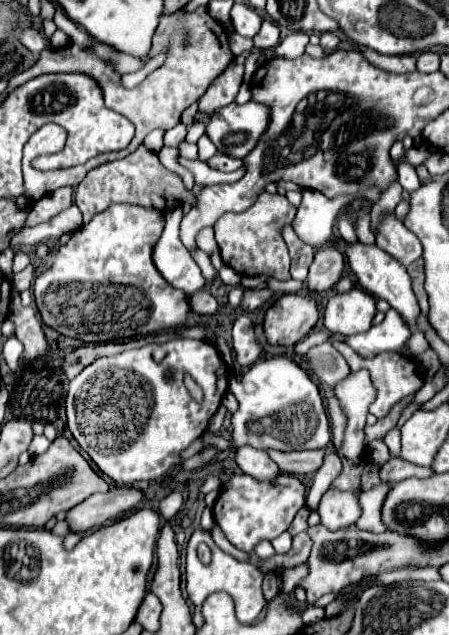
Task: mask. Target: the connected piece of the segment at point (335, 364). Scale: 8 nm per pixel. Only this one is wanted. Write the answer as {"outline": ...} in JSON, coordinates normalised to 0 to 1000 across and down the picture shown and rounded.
{"outline":[[[719,540],[688,550],[684,572],[697,578],[697,587],[733,609],[742,609],[755,597],[764,597],[777,587],[768,565],[737,540]]]}

